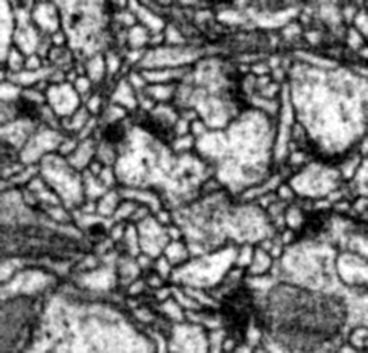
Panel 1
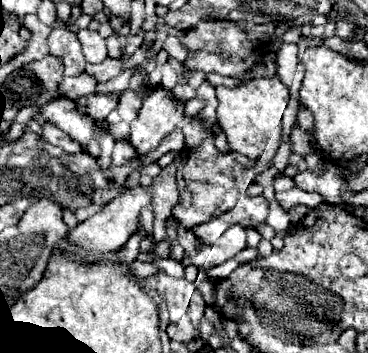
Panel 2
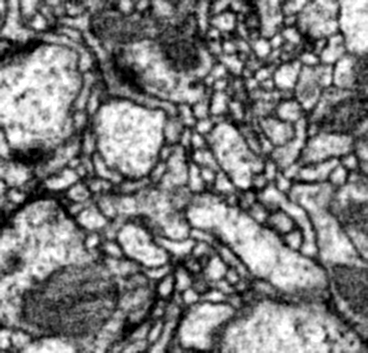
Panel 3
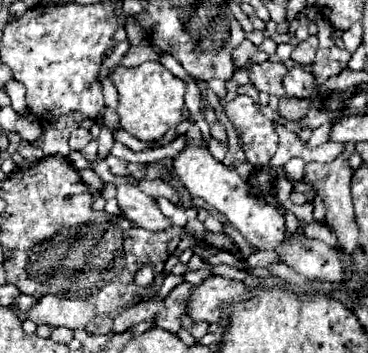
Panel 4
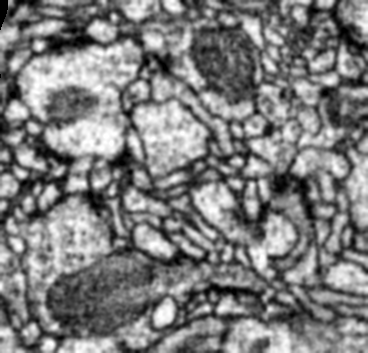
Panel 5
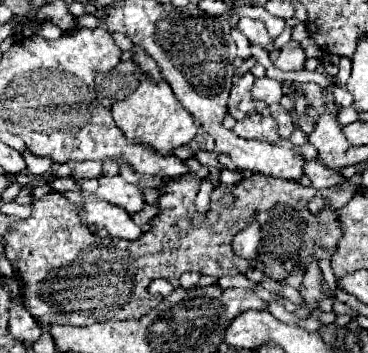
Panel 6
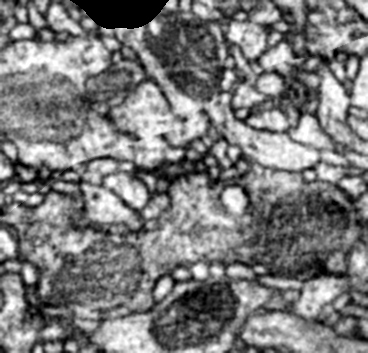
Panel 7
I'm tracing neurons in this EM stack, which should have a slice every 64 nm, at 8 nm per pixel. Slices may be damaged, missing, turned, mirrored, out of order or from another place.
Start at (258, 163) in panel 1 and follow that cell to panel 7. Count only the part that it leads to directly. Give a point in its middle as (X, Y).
(145, 114)

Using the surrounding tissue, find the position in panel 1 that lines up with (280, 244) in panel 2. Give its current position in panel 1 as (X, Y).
(279, 251)

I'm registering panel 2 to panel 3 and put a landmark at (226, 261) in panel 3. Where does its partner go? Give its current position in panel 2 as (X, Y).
(151, 234)

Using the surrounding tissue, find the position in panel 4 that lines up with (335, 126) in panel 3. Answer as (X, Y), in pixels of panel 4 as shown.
(352, 108)

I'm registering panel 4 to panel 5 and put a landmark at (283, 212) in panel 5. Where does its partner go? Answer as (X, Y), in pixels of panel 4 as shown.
(262, 199)

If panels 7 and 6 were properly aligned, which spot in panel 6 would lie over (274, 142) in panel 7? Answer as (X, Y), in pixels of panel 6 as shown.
(265, 147)

